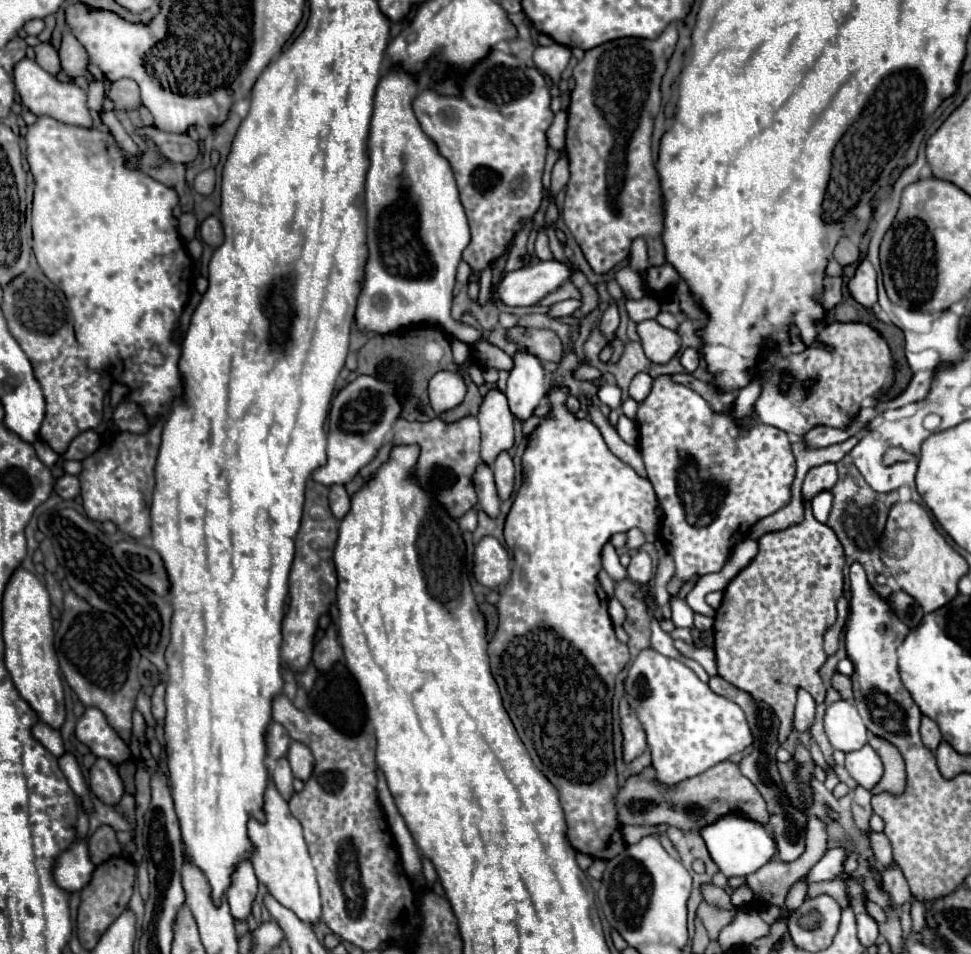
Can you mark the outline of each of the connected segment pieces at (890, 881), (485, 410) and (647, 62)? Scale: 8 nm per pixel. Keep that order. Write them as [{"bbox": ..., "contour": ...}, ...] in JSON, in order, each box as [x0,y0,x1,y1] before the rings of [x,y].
[{"bbox":[881,863,911,907],"contour":[[[893,863],[891,867],[885,867],[881,871],[881,879],[883,879],[883,887],[885,891],[889,893],[891,901],[901,907],[905,901],[911,901],[911,891],[909,891],[909,885],[907,885],[907,879],[903,875],[903,871],[899,869],[897,863]]]},{"bbox":[477,389,515,467],"contour":[[[491,389],[481,403],[477,421],[481,425],[481,459],[491,467],[499,453],[509,451],[515,443],[513,415],[507,397],[499,389]]]},{"bbox":[563,25,677,275],"contour":[[[669,25],[657,39],[615,39],[603,43],[585,53],[583,61],[573,71],[575,89],[571,91],[571,105],[567,109],[567,157],[571,165],[571,179],[567,183],[567,197],[563,207],[563,219],[579,243],[587,263],[597,275],[609,273],[617,263],[629,257],[629,249],[635,237],[645,237],[649,245],[649,265],[663,265],[663,203],[661,187],[651,157],[651,133],[653,119],[661,107],[661,77],[667,69],[667,61],[673,55],[677,43],[677,29]]]}]

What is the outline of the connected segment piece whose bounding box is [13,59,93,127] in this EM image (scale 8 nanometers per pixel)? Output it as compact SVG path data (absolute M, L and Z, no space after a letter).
M21 59L15 65L15 89L23 101L23 105L35 113L35 115L47 115L61 123L79 125L79 127L93 127L93 117L87 109L87 91L73 85L73 83L61 83L53 79L47 71L43 71L35 61Z

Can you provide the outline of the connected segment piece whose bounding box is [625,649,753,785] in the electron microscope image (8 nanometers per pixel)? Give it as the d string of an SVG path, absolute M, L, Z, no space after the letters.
M653 649L637 655L625 679L625 691L645 727L657 779L665 785L699 775L753 743L747 717L737 703L713 693L689 667Z

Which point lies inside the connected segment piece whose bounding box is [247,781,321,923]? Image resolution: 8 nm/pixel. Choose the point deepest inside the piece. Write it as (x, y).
(280, 857)

